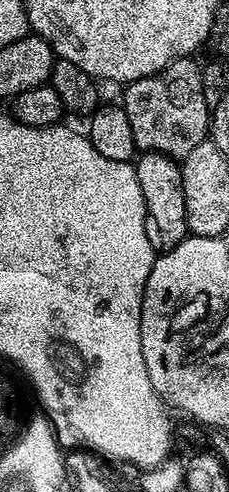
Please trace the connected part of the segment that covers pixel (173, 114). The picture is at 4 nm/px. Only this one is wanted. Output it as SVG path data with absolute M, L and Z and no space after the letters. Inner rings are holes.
M193 57L178 58L160 72L125 87L121 105L132 124L132 140L136 140L139 151L181 160L196 144L207 141L212 109L204 102L203 67L194 61Z

